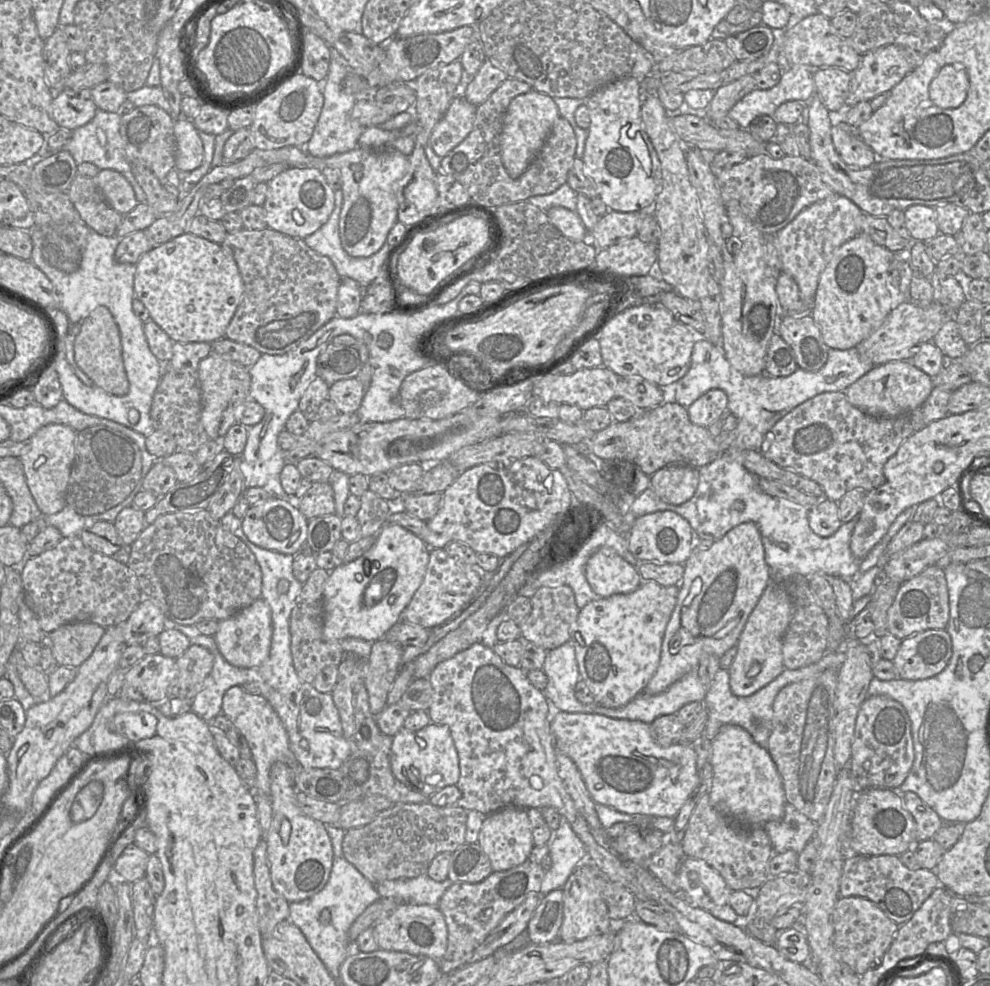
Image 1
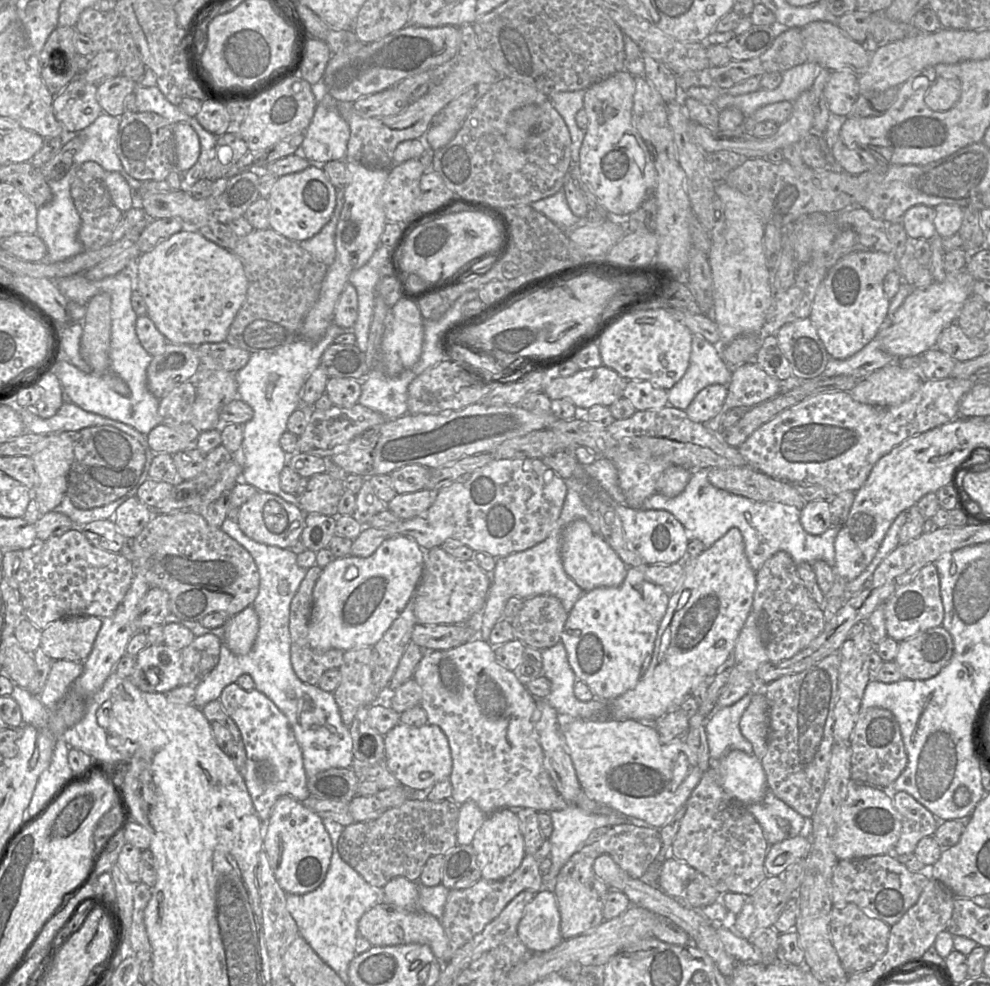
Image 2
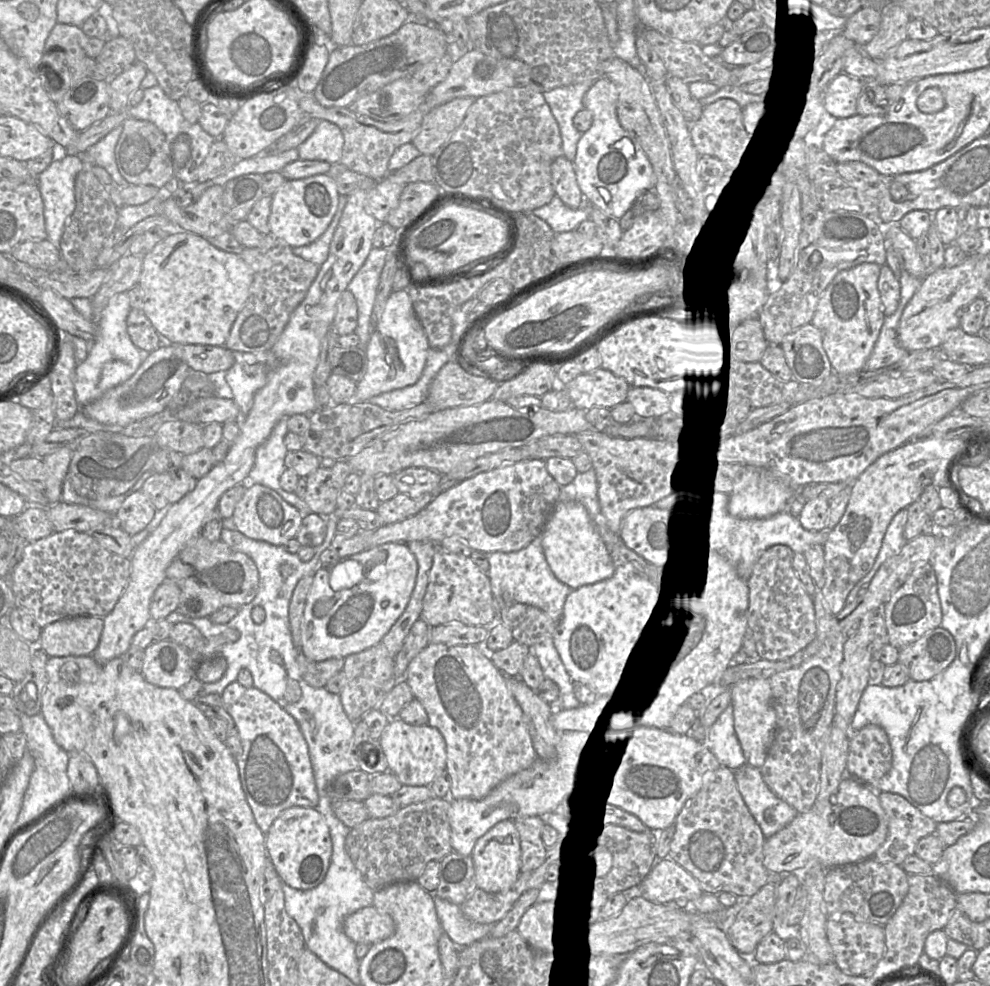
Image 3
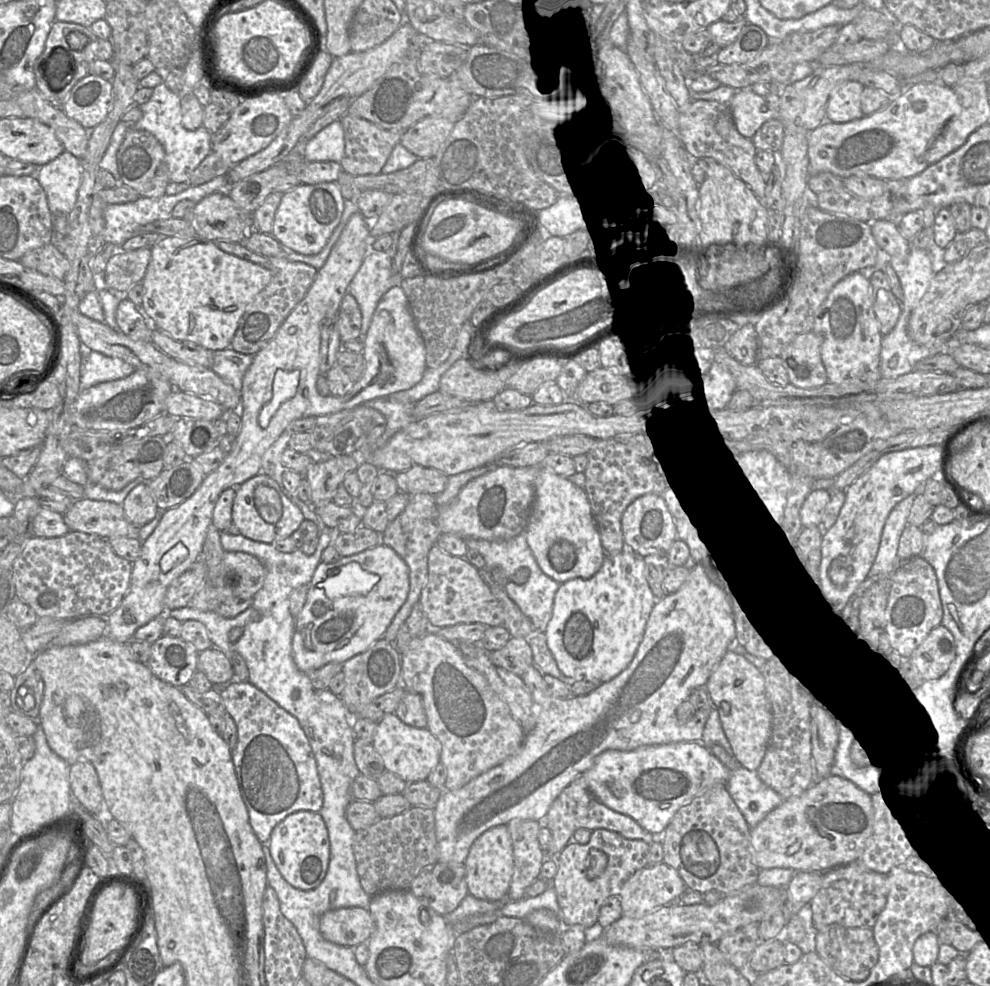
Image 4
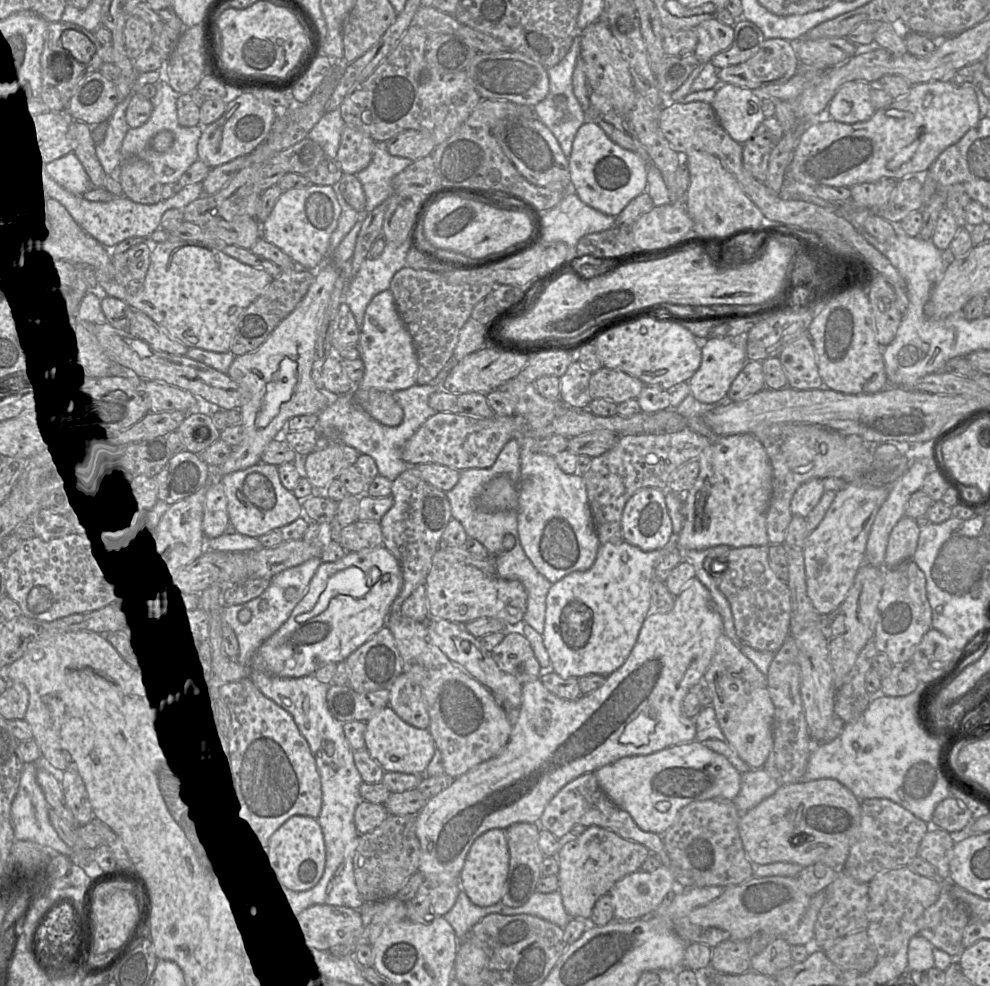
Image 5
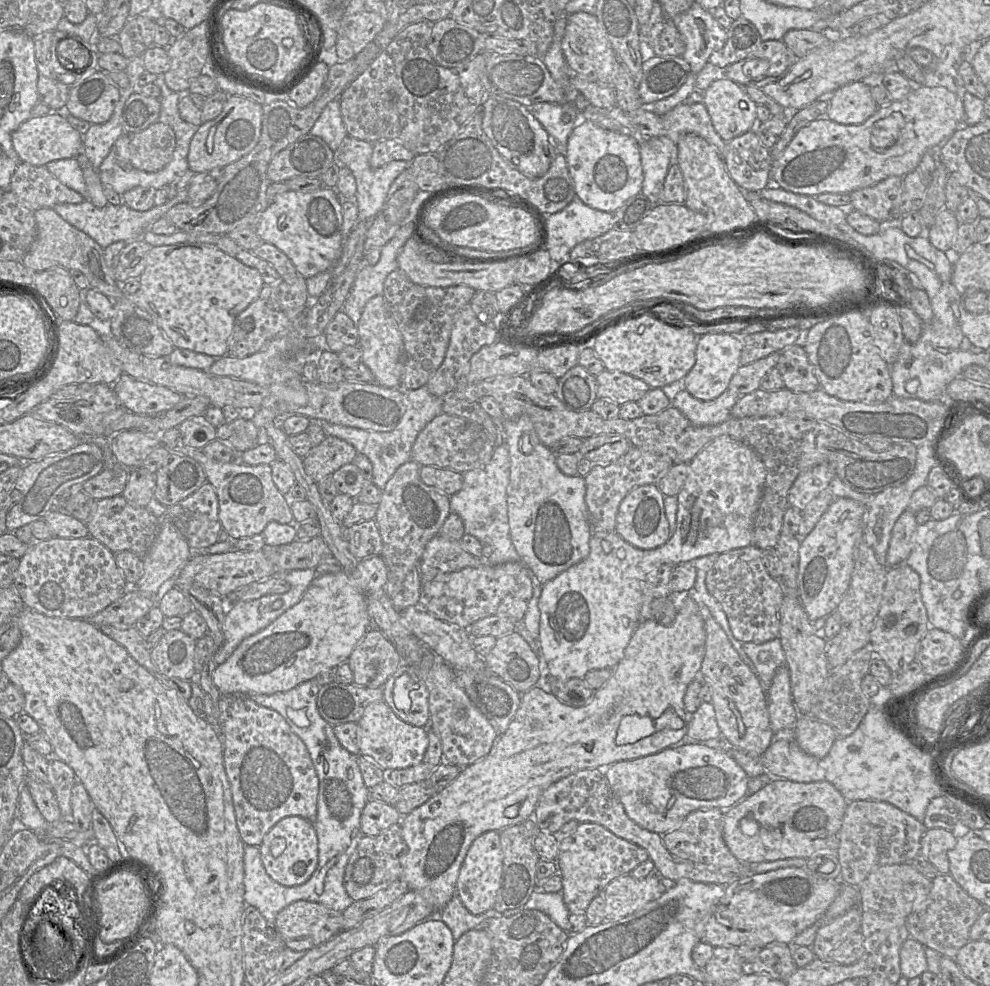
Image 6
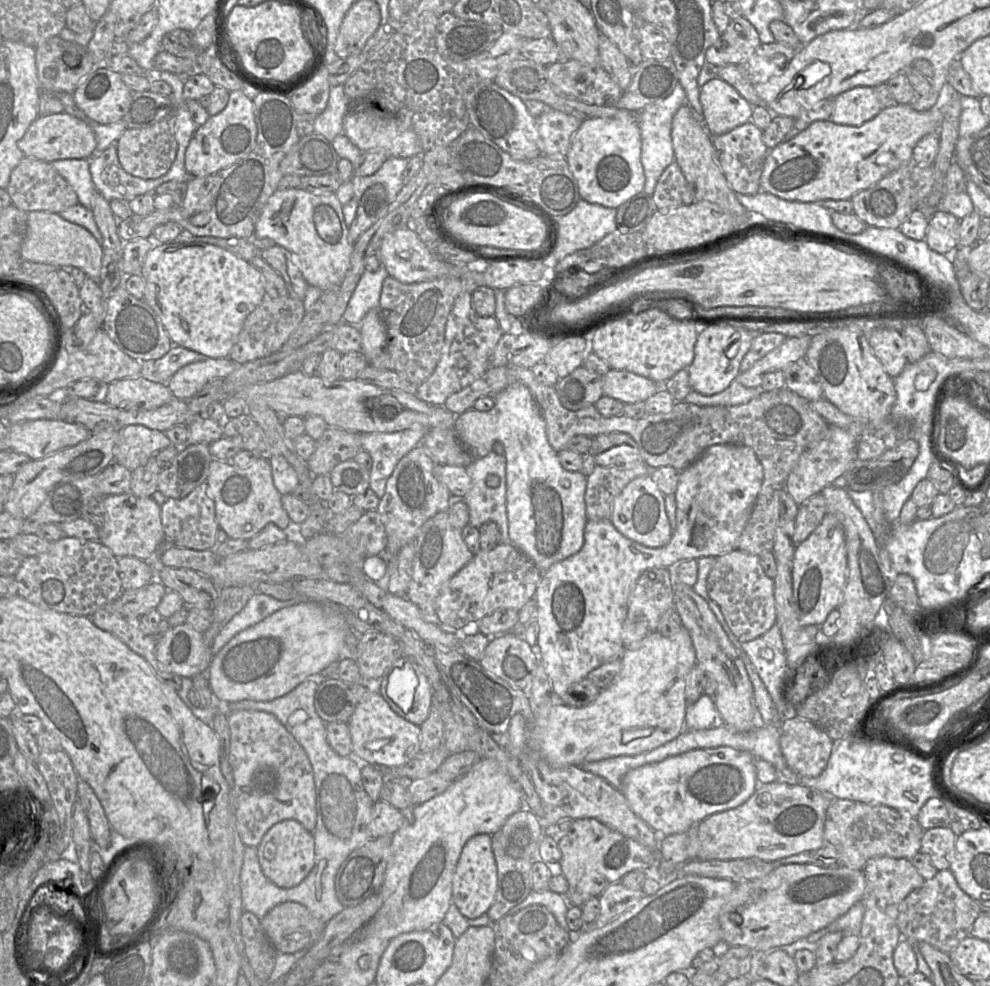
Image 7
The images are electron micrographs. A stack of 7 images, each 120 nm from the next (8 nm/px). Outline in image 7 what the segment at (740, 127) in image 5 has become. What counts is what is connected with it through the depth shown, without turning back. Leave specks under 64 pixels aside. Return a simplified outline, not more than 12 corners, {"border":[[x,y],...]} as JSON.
{"border":[[719,77],[700,87],[710,136],[751,121],[754,107]]}

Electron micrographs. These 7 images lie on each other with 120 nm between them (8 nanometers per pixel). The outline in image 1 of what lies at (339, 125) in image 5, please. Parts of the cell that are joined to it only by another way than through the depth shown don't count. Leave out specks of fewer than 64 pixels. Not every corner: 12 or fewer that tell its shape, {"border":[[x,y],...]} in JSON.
{"border":[[331,48],[324,104],[307,151],[317,158],[358,147],[357,99],[343,89],[348,63]]}

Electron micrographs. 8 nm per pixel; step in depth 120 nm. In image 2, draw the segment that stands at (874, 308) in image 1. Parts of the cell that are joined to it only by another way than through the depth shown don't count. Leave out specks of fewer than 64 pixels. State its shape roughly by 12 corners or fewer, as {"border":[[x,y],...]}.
{"border":[[892,253],[843,256],[817,289],[809,319],[830,357],[878,334]]}

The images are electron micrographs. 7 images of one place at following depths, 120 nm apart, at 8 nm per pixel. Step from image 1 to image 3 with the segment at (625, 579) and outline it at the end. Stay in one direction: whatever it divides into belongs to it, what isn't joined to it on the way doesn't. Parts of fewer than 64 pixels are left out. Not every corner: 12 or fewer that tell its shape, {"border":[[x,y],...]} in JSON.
{"border":[[558,501],[542,530],[554,575],[572,589],[616,563],[586,508]]}

